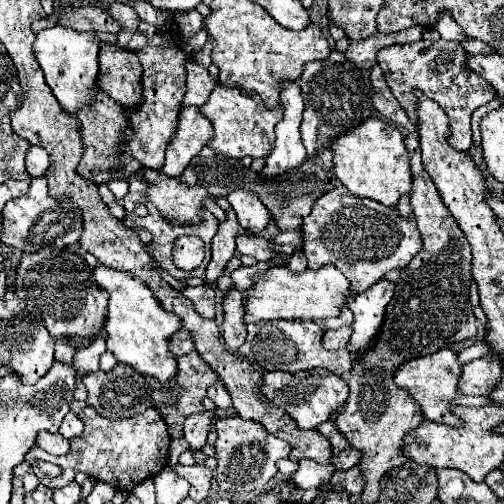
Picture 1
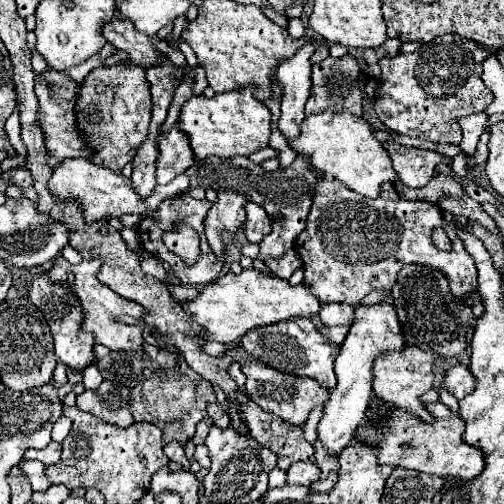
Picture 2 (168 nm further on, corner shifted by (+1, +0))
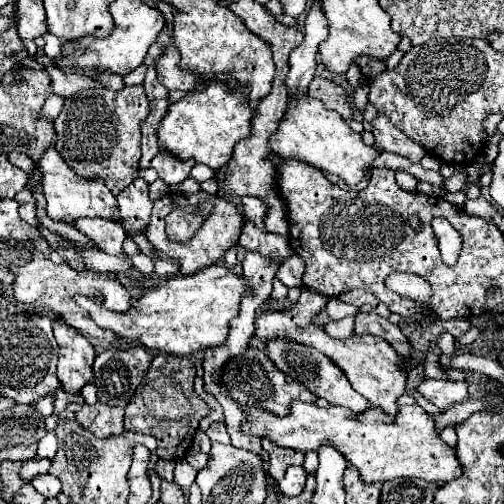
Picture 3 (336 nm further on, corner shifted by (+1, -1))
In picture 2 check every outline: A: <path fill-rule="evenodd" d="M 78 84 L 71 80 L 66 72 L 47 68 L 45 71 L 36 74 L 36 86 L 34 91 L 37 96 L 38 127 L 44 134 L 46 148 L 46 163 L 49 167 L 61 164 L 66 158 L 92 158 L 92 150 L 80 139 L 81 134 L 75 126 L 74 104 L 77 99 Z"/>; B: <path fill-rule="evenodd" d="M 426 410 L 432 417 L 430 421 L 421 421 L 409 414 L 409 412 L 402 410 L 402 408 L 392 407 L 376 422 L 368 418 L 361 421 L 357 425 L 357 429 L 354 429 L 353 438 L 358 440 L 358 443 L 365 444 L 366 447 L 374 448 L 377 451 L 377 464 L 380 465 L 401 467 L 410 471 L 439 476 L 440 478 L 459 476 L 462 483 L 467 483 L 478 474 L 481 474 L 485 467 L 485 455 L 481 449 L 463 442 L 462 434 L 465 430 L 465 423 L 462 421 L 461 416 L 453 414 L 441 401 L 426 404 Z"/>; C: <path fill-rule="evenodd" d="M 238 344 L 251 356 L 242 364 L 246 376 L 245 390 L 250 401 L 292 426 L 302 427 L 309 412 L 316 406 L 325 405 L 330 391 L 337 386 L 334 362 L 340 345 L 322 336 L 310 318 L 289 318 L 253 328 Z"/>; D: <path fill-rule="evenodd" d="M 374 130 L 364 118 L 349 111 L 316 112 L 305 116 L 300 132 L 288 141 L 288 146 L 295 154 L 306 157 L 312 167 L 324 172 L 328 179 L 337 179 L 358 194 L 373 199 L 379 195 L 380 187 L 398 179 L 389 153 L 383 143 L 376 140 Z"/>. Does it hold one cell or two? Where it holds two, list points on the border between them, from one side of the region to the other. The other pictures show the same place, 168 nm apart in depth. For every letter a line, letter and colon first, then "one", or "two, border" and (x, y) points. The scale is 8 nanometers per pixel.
A: one
B: one
C: two, border (250, 359), (263, 361), (285, 373), (312, 377), (329, 391)
D: one

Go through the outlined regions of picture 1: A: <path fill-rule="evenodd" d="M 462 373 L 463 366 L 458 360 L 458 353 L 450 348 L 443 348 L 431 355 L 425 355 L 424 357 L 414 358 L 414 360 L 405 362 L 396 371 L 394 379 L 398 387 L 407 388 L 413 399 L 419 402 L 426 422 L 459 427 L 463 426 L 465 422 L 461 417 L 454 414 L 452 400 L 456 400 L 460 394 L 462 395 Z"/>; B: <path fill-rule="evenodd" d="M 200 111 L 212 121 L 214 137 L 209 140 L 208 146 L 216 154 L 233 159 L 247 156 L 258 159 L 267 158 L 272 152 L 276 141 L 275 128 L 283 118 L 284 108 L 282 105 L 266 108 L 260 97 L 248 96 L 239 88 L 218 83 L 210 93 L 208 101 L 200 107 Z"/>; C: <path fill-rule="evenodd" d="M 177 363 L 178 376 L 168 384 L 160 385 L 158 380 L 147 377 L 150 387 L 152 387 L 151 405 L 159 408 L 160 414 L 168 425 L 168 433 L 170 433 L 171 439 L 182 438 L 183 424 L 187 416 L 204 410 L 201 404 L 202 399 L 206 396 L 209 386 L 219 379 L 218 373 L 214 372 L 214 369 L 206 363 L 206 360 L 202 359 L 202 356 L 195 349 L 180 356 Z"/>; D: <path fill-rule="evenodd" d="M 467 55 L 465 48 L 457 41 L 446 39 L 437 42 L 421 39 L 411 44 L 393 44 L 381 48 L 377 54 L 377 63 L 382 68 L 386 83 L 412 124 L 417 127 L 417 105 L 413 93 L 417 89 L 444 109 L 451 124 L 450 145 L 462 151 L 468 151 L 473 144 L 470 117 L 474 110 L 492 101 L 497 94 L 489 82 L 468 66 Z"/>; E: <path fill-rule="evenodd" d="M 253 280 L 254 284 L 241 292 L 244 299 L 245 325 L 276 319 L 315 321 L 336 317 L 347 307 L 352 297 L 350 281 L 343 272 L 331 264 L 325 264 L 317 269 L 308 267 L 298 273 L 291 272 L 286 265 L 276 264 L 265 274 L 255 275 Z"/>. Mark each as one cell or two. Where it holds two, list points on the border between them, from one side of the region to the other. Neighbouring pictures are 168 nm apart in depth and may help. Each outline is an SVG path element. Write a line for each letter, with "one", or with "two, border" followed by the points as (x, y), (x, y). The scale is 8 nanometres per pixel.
A: one
B: one
C: one
D: one
E: one

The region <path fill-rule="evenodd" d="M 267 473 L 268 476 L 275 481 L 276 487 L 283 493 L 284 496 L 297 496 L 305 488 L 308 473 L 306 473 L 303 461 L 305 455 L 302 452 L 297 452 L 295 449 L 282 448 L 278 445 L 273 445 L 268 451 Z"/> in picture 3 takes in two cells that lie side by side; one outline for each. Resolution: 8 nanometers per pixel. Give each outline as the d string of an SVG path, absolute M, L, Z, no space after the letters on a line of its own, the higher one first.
M273 445L268 451L267 473L268 476L279 482L284 476L289 466L302 466L305 461L305 455L297 452L295 449L282 448Z
M289 466L285 476L276 483L276 487L284 496L297 496L305 488L307 476L303 466Z

